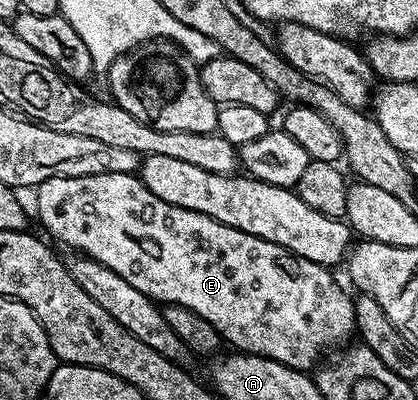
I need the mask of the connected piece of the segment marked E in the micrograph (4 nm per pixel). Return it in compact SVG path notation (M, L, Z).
M138 174L53 177L39 184L37 194L39 219L57 242L71 247L67 249L72 252L101 261L101 265L125 277L133 289L141 289L141 293L156 303L175 303L205 317L205 321L240 352L260 355L306 372L311 369L307 367L314 368L320 362L322 347L335 347L356 334L355 300L339 288L328 268L286 251L281 245L273 245L273 241L218 223L210 215L169 205L161 201L161 197L149 193Z

